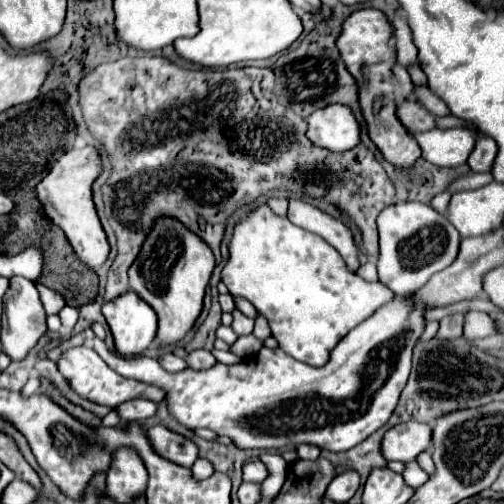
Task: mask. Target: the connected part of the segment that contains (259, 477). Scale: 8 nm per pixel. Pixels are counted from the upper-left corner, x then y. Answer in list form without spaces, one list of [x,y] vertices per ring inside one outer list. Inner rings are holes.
[[[253,459],[243,465],[243,481],[245,483],[263,483],[265,477],[269,477],[269,471],[261,459]]]

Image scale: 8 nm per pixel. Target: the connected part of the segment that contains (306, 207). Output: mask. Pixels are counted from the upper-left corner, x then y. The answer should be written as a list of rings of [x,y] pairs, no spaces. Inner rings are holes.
[[[295,199],[289,201],[289,215],[287,215],[287,219],[291,223],[299,225],[305,231],[321,235],[347,261],[347,269],[355,271],[359,267],[353,235],[341,221],[335,221],[327,213],[319,211],[317,207],[313,207],[309,203],[303,203],[303,201],[295,201]]]

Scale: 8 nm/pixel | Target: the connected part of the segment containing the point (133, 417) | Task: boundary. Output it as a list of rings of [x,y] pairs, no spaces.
[[[131,399],[121,403],[119,407],[115,407],[117,415],[121,417],[121,421],[139,421],[139,419],[147,419],[153,417],[153,413],[157,411],[157,403],[147,401],[147,399]]]

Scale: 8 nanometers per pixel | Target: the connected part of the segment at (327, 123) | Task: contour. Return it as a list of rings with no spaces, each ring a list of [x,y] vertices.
[[[329,105],[307,119],[307,139],[329,151],[349,151],[359,143],[359,123],[351,109]]]

